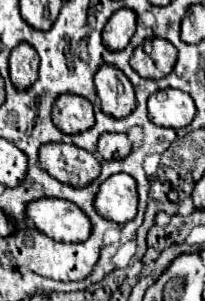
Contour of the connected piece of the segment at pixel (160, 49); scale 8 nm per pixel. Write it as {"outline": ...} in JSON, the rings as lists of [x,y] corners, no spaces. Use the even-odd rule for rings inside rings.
{"outline":[[[149,39],[141,43],[133,57],[131,67],[145,79],[161,79],[171,73],[177,63],[177,49],[165,39]]]}

